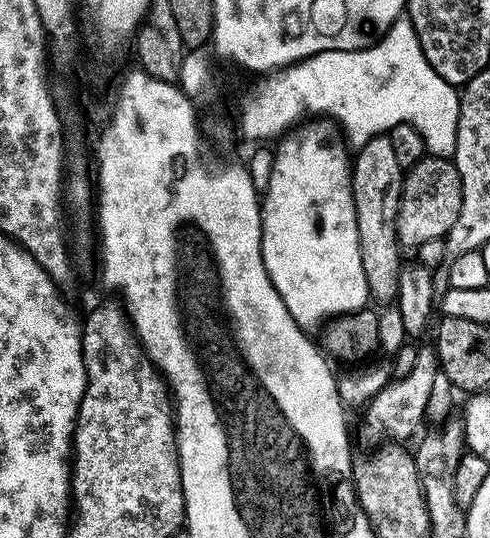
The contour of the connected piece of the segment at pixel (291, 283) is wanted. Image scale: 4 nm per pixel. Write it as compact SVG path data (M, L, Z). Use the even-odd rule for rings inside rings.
M329 122L307 125L292 137L284 136L274 150L275 162L269 187L261 197L263 218L263 262L271 286L281 295L291 318L301 327L308 327L322 313L333 315L362 309L368 304L365 267L361 267L361 247L357 235L355 200L351 194L353 172L349 153L334 145L335 129Z

